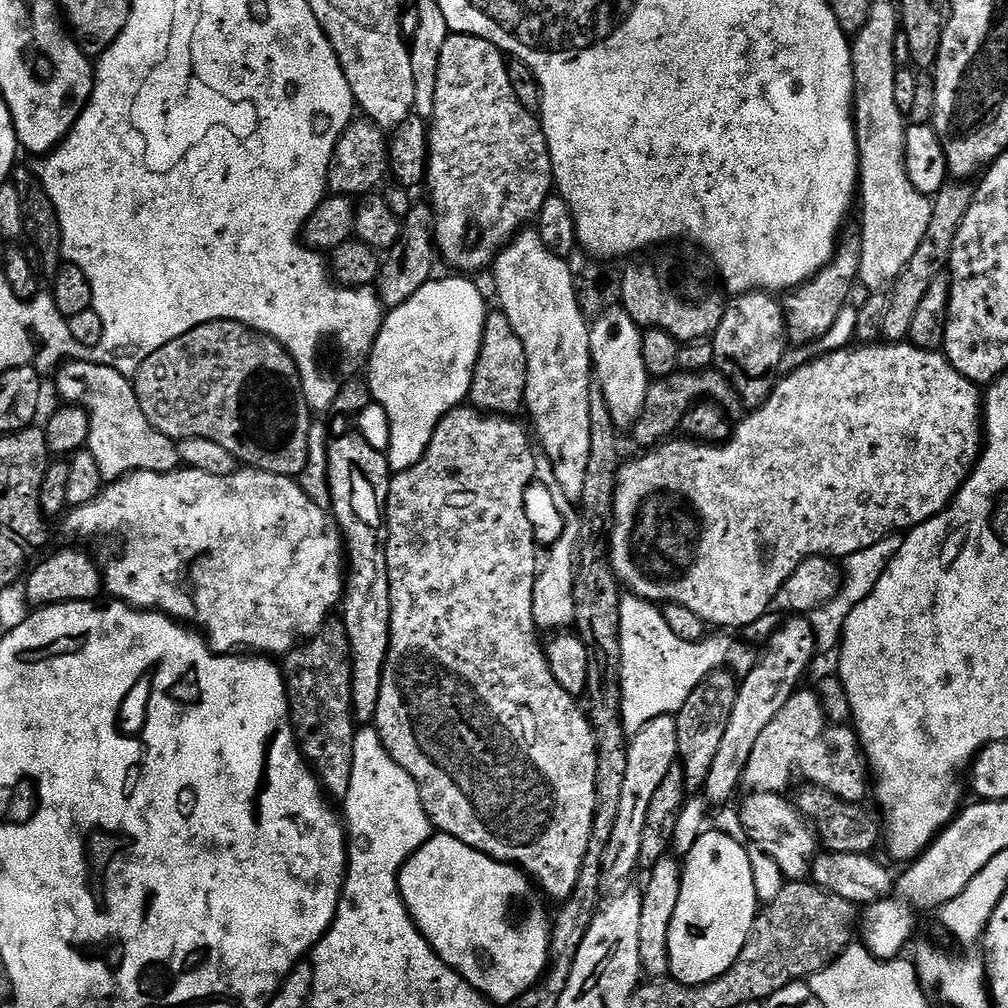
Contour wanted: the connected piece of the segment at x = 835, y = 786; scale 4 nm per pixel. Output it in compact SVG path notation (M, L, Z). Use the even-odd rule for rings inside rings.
M798 690L788 699L786 706L778 710L774 722L762 730L758 742L754 742L754 748L750 750L750 756L746 762L743 787L748 787L749 793L754 792L779 792L787 793L792 784L792 772L797 772L804 780L809 780L809 785L825 788L831 796L837 796L840 800L853 802L863 801L863 796L870 792L870 776L866 771L866 757L864 749L860 746L860 737L856 735L851 727L841 726L839 723L830 722L824 715L820 699L815 691Z

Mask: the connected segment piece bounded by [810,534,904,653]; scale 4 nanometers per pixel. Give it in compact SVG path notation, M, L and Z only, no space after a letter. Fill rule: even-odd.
M893 534L882 538L882 542L874 542L874 546L866 546L866 550L858 550L846 557L842 564L842 583L840 592L829 604L816 608L810 614L812 621L812 637L816 639L817 649L821 653L835 653L839 649L844 634L844 624L850 618L852 608L858 606L878 586L878 578L886 570L886 566L898 554L898 550L904 545L904 536Z

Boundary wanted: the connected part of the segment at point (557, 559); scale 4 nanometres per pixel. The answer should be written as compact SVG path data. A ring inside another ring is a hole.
M553 491L552 504L558 515L564 519L564 529L560 537L552 544L548 557L543 557L534 582L534 622L537 629L556 628L552 630L568 630L573 627L576 618L574 602L574 584L576 582L576 566L578 563L578 545L580 542L580 522L577 509L568 495L562 491Z

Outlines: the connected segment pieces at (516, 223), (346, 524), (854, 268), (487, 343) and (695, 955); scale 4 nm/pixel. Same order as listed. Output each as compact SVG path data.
M463 34L449 35L447 42L440 48L440 69L436 75L436 93L434 94L434 114L430 118L430 131L428 134L428 175L426 188L432 191L430 203L432 213L436 215L434 235L439 255L449 264L449 269L459 270L464 274L476 274L479 268L484 268L493 263L500 254L500 249L509 243L525 226L539 217L541 210L549 196L554 192L554 177L552 174L552 159L548 149L548 139L544 133L544 125L533 113L523 108L514 92L508 73L509 61L505 53L496 48L489 40L477 36Z
M340 436L328 446L328 485L332 499L331 515L344 538L346 575L342 597L342 623L350 642L352 659L352 715L361 725L368 726L376 719L378 694L382 690L382 674L390 650L390 574L386 566L388 530L382 494L387 493L390 469L388 458L364 436Z
M856 238L846 240L827 268L809 278L805 284L791 289L783 297L784 327L787 339L793 345L810 346L815 340L822 338L822 334L826 334L826 330L830 330L830 326L838 322L840 311L849 307L848 295L852 292L852 283L857 283L860 274L860 241Z
M496 310L489 315L484 327L484 341L480 347L480 361L472 375L472 385L468 391L468 400L471 407L479 408L494 416L515 417L516 411L524 408L524 395L526 394L526 350L522 346L519 334L516 329L510 326L510 322L503 312Z
M706 830L698 842L694 842L682 867L682 894L678 894L678 910L674 910L674 922L670 922L668 967L671 975L681 984L705 984L726 974L726 970L734 966L734 958L742 954L742 946L746 946L746 938L750 938L758 911L754 874L750 870L747 847L724 832L712 830Z

